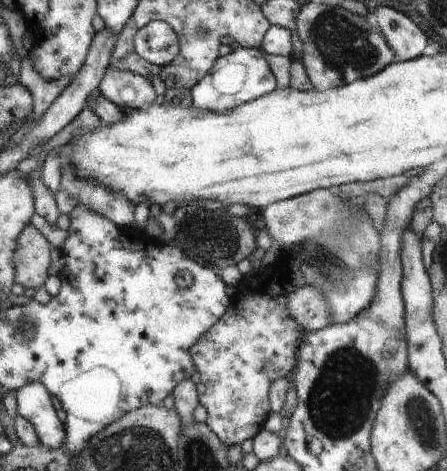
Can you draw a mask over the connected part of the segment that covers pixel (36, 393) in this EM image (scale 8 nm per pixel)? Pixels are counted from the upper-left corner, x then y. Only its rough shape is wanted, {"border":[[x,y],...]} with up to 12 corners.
{"border":[[43,383],[17,392],[19,415],[53,450],[68,440],[66,421]]}

